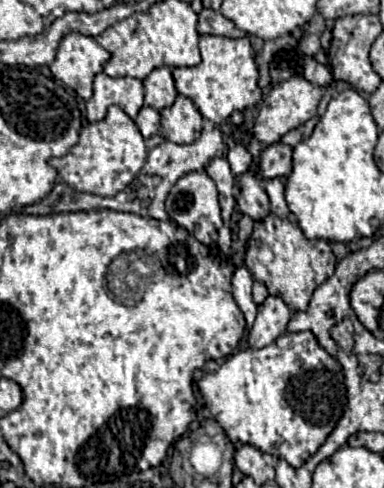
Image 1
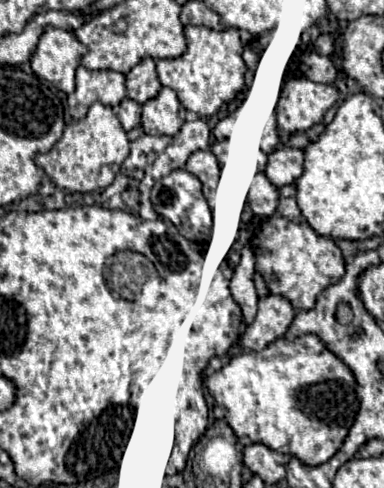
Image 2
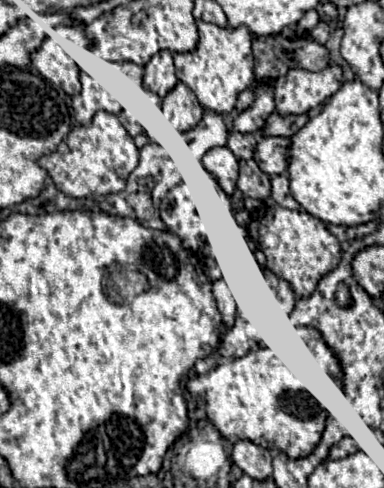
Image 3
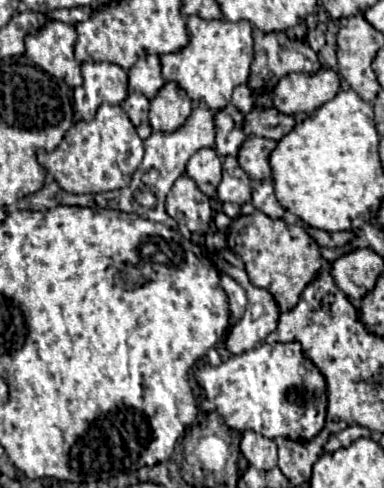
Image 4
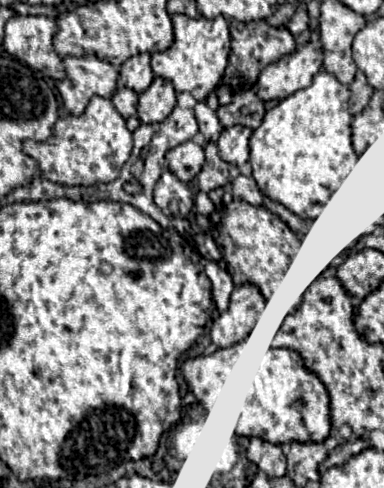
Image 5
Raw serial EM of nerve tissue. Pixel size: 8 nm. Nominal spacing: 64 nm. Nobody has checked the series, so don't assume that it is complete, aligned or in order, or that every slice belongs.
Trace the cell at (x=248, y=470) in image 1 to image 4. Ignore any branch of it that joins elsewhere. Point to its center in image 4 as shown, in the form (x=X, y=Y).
(x=262, y=454)

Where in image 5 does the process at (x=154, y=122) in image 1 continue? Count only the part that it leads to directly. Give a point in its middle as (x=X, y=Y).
(x=126, y=100)

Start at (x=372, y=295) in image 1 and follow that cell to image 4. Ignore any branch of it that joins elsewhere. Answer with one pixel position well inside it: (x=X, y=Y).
(x=357, y=274)

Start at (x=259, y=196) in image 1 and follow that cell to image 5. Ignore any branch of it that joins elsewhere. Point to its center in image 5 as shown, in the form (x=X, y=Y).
(x=217, y=172)

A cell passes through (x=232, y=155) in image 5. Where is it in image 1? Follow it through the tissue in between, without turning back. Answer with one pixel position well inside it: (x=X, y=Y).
(x=276, y=160)

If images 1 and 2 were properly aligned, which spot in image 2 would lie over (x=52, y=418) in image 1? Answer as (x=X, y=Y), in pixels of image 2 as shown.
(x=47, y=415)

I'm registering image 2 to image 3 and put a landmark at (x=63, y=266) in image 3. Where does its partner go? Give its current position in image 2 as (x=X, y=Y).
(x=64, y=258)

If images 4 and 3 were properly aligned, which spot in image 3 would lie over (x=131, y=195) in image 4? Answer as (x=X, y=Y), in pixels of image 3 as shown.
(x=126, y=199)

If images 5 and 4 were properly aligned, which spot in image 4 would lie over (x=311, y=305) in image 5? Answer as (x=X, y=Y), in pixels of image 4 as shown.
(x=304, y=302)

